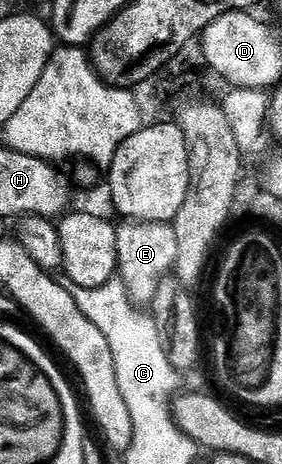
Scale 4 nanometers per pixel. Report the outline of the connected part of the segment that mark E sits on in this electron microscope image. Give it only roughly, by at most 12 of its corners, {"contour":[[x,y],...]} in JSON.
{"contour":[[173,224],[117,226],[118,273],[135,306],[178,264]]}

